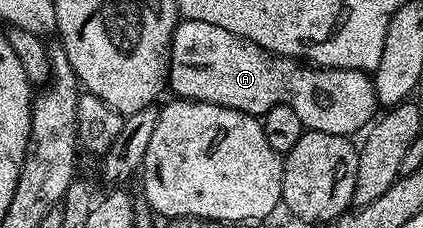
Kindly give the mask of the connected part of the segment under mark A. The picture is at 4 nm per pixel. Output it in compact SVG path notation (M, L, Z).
M192 19L191 21L179 20L178 26L174 28L172 35L172 43L170 44L170 76L168 78L168 89L175 98L184 101L203 101L204 103L216 103L220 107L228 107L235 109L241 113L251 113L253 117L261 118L262 114L267 113L272 107L277 105L287 105L292 107L292 111L296 111L296 115L300 118L303 130L315 129L316 131L324 131L328 135L340 135L341 137L350 137L354 135L357 129L365 130L367 126L375 120L376 112L379 108L378 95L374 91L374 82L369 72L360 69L324 69L315 67L309 63L303 63L301 60L292 57L282 57L278 53L270 53L264 47L260 47L256 43L252 43L248 39L244 39L240 35L232 35L232 31L224 31L224 27L216 27L216 23L204 23L200 19Z

